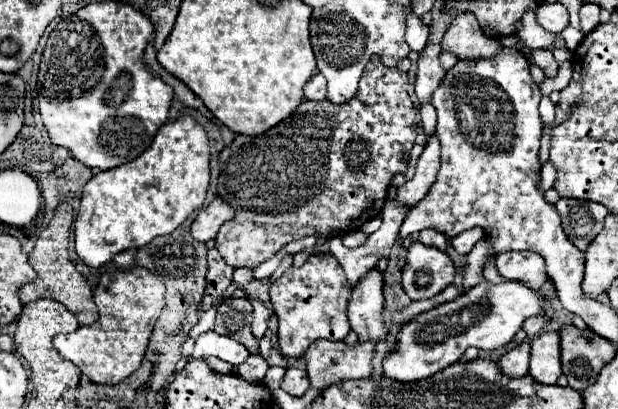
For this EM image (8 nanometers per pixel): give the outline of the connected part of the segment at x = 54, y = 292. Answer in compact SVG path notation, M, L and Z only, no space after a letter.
M62 202L56 208L56 214L54 214L52 222L42 230L42 234L36 240L36 246L30 254L30 264L38 272L38 278L34 282L22 286L18 294L20 294L22 304L28 304L28 302L40 300L40 298L52 298L52 300L64 304L78 318L80 326L86 326L86 324L96 322L98 310L96 310L96 304L92 300L90 286L86 284L82 274L74 268L74 264L70 262L70 256L68 256L68 232L70 232L72 218L74 218L72 206L68 202Z

